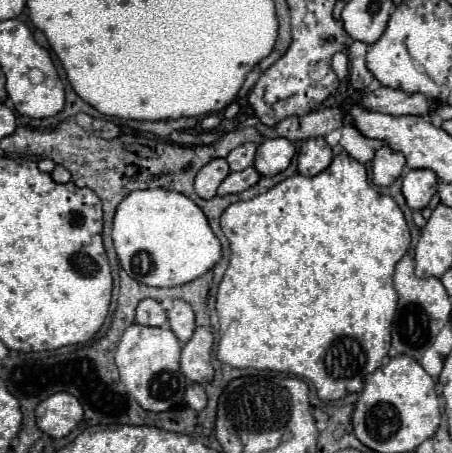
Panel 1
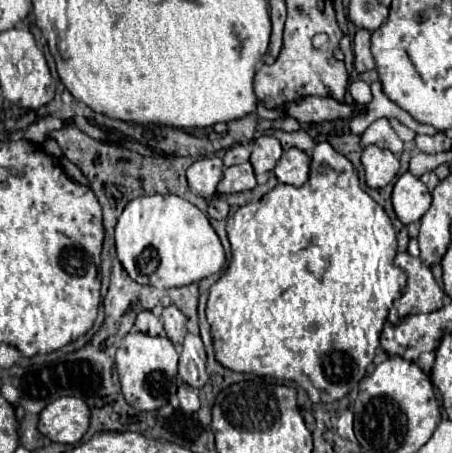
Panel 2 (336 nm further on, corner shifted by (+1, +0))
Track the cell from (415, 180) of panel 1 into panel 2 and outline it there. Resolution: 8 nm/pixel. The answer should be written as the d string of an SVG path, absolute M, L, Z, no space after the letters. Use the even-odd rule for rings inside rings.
M405 172L393 186L391 202L397 218L407 226L411 222L419 222L421 216L429 210L431 194L419 178L415 178L411 172Z

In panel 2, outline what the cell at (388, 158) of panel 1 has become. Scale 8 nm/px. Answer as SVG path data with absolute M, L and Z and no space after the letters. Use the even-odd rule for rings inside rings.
M367 146L361 154L361 164L365 168L365 184L369 188L383 188L395 180L399 170L399 160L379 146Z

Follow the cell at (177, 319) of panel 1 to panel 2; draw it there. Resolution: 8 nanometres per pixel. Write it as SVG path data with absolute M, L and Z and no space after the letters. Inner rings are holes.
M169 306L169 308L163 310L161 320L163 320L163 326L165 326L165 332L167 332L169 340L173 344L181 344L183 338L185 338L185 334L187 334L183 312L177 306Z

